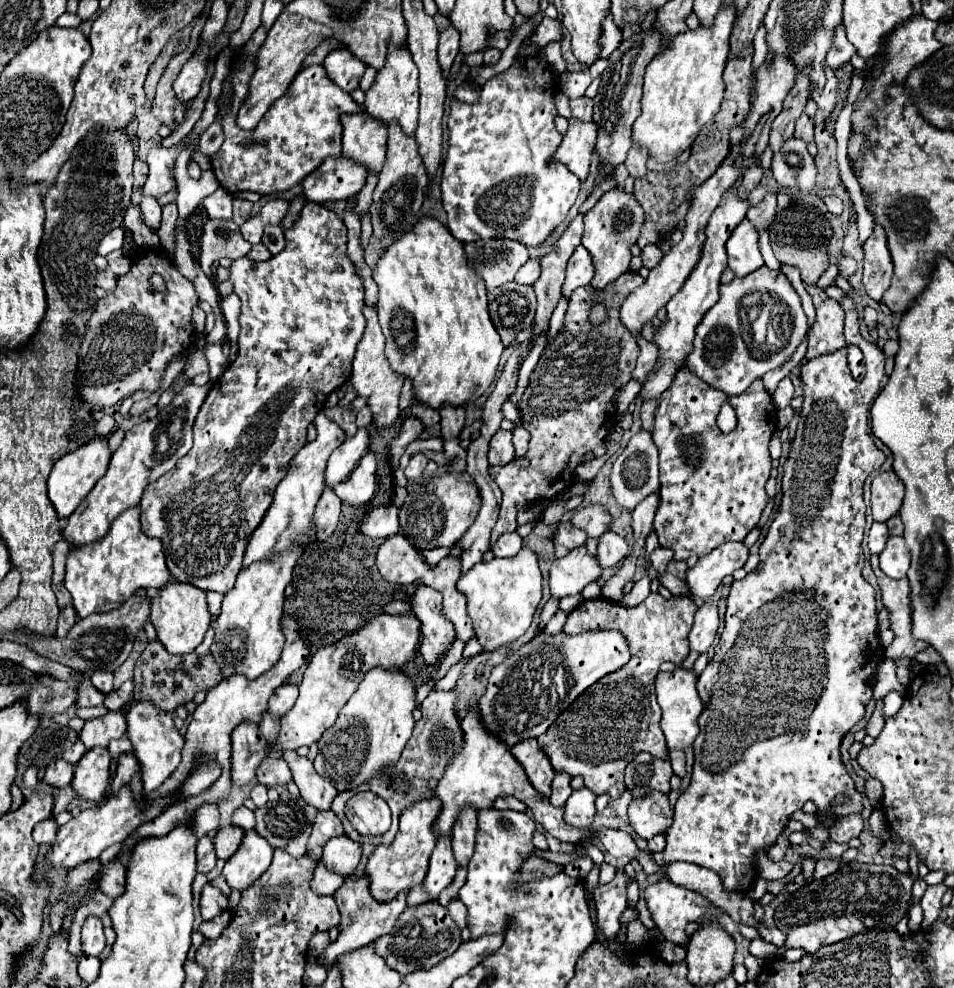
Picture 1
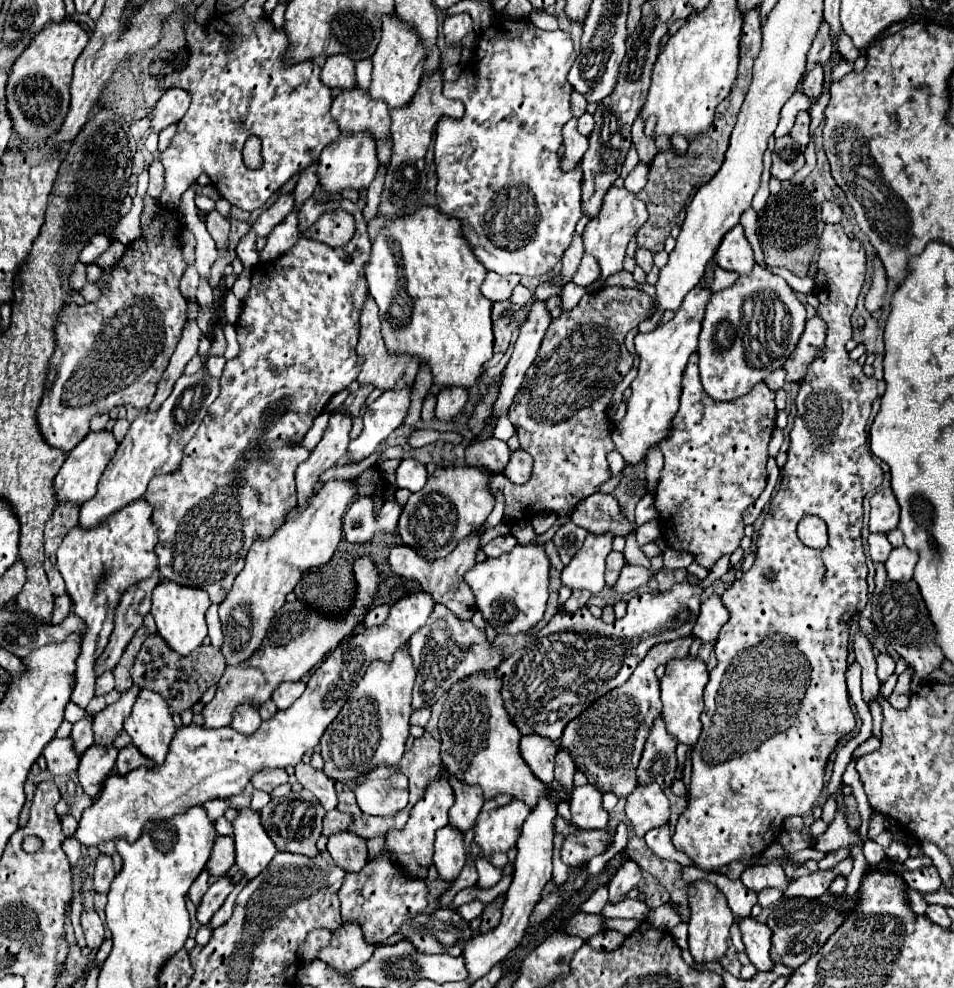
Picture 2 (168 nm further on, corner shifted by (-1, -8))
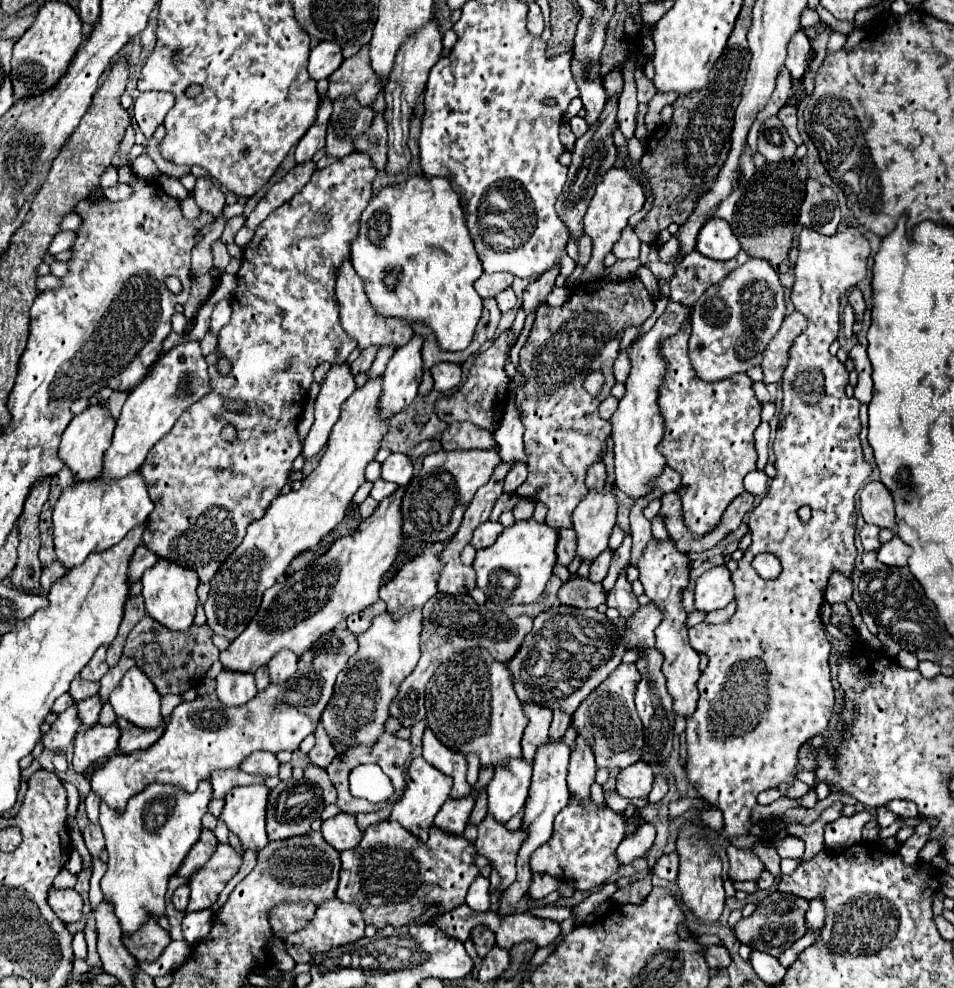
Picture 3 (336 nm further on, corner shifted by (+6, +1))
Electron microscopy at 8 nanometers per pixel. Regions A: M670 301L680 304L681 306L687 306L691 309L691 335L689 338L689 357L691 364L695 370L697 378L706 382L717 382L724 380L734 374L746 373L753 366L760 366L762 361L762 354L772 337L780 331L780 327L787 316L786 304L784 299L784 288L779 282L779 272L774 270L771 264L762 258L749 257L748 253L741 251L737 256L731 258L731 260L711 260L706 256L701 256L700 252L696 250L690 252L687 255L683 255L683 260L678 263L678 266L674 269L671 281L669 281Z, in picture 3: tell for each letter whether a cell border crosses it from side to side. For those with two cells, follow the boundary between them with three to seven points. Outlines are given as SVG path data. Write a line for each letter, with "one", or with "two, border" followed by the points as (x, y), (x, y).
A: two, border (749, 258), (711, 285), (690, 308)

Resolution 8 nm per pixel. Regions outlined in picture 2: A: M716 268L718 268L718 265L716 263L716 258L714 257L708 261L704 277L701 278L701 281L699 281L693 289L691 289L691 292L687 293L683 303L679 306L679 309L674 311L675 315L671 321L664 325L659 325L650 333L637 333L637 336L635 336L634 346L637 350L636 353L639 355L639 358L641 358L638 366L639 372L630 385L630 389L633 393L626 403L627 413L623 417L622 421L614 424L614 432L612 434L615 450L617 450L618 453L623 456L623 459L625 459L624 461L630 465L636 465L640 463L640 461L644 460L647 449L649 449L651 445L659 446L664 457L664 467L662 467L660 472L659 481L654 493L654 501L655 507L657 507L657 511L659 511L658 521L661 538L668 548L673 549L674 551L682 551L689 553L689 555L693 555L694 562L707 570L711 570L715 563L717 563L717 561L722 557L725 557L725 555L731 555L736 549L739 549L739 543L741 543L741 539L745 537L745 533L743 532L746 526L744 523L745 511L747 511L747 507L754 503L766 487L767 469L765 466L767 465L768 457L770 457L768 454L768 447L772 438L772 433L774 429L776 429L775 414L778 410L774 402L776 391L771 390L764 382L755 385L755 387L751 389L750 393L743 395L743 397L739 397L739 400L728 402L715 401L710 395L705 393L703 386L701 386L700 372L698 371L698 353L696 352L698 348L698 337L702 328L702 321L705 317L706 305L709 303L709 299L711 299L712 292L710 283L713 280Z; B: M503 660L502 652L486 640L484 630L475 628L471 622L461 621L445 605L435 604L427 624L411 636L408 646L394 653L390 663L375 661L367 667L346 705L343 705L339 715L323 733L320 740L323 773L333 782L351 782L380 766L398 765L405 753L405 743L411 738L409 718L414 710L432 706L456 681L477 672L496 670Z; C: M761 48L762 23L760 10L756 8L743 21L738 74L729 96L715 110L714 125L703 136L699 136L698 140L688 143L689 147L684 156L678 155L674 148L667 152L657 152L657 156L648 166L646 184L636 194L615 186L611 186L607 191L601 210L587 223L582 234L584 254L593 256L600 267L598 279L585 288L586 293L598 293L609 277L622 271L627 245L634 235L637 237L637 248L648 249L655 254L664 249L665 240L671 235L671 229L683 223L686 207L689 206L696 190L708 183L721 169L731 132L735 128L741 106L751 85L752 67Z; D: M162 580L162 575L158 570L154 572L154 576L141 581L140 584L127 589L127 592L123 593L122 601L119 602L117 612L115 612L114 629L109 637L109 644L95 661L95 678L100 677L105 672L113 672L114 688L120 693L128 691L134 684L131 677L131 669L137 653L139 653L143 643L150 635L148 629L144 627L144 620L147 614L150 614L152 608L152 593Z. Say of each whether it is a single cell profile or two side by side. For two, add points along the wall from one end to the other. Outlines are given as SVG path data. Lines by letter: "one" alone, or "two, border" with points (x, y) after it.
A: two, border (695, 352), (689, 357), (683, 369), (678, 408), (671, 418), (667, 436), (658, 444)
B: two, border (408, 646), (415, 671), (411, 691), (411, 706), (414, 709)
C: two, border (636, 194), (644, 203), (647, 211), (646, 221), (636, 231), (636, 234)
D: two, border (143, 626), (133, 634), (112, 669), (113, 671)

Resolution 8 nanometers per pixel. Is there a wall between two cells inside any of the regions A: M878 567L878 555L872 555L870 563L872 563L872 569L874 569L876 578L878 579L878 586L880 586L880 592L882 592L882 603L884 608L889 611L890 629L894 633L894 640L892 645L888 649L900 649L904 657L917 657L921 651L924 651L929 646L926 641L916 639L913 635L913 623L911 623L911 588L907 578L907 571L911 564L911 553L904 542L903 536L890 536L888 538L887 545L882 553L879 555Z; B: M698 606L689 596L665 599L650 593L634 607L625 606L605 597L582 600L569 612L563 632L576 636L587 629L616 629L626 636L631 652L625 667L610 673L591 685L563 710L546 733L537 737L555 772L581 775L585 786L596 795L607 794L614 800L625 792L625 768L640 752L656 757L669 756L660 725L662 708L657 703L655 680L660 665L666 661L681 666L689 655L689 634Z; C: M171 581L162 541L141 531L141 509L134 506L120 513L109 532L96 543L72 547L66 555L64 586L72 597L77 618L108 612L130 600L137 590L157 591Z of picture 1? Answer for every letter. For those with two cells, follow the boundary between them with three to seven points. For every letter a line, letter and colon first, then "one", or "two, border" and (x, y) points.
A: two, border (880, 567), (891, 578), (906, 578)
B: one
C: one

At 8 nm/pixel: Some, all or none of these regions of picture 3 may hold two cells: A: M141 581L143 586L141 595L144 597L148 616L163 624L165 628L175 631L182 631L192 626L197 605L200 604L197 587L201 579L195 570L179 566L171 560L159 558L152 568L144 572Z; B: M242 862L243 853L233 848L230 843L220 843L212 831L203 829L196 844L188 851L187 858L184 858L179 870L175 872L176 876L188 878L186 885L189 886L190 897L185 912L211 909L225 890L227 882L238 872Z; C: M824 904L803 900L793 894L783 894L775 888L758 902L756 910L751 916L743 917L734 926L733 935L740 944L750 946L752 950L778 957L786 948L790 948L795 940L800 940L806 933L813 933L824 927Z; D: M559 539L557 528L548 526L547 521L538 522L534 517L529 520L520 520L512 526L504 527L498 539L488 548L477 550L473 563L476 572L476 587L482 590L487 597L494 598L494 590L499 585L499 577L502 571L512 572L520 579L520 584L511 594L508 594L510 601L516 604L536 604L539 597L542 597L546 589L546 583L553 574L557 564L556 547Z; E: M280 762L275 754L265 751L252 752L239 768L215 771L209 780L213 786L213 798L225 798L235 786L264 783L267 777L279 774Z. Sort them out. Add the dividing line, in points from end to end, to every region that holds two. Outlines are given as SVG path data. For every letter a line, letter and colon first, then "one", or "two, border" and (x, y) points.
A: one
B: two, border (218, 841), (207, 861), (188, 878)
C: two, border (809, 901), (804, 914), (804, 926), (807, 932)
D: one
E: two, border (238, 768), (248, 773), (261, 774), (266, 777)

